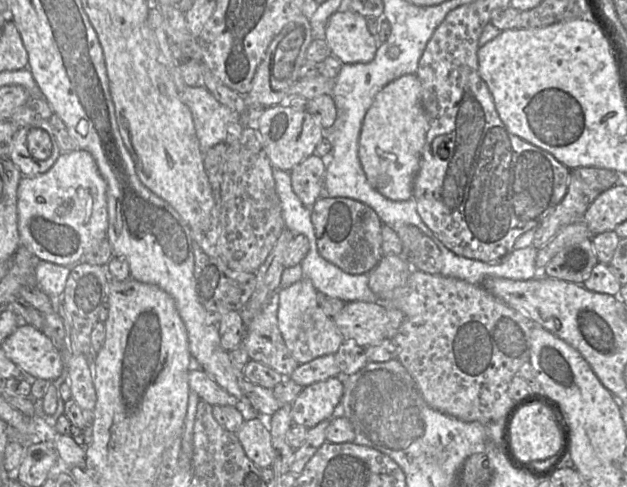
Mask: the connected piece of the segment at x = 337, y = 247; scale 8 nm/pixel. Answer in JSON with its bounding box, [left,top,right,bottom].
[311,197,383,274]

